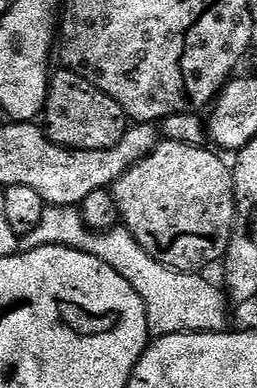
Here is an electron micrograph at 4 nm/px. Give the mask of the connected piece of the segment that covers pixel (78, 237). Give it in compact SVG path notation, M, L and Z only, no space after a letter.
M68 205L47 207L44 219L40 219L40 224L21 238L20 245L23 250L66 245L108 263L108 267L112 267L116 275L124 275L124 279L132 283L136 295L140 295L145 303L151 338L177 333L225 333L231 328L232 305L219 286L218 290L212 282L205 281L201 272L182 273L160 263L151 253L144 251L144 247L140 247L140 243L125 227L105 231L89 229L77 208Z

